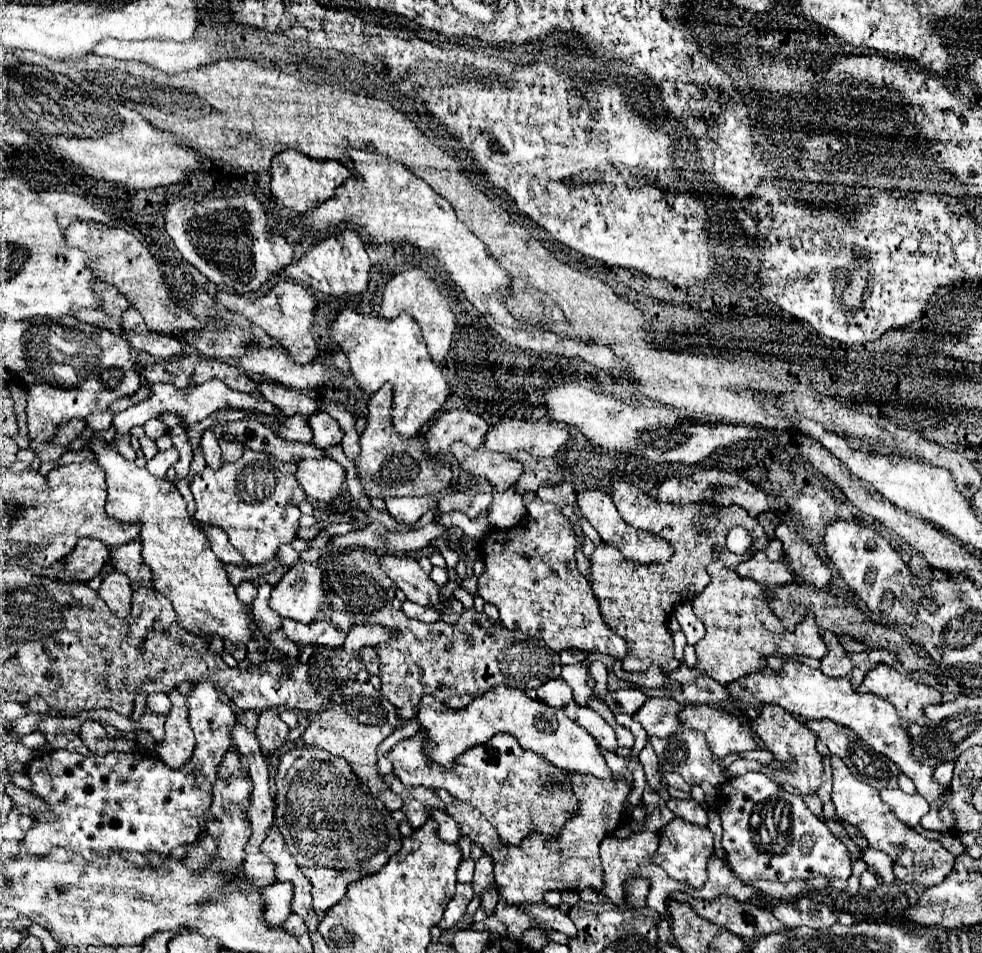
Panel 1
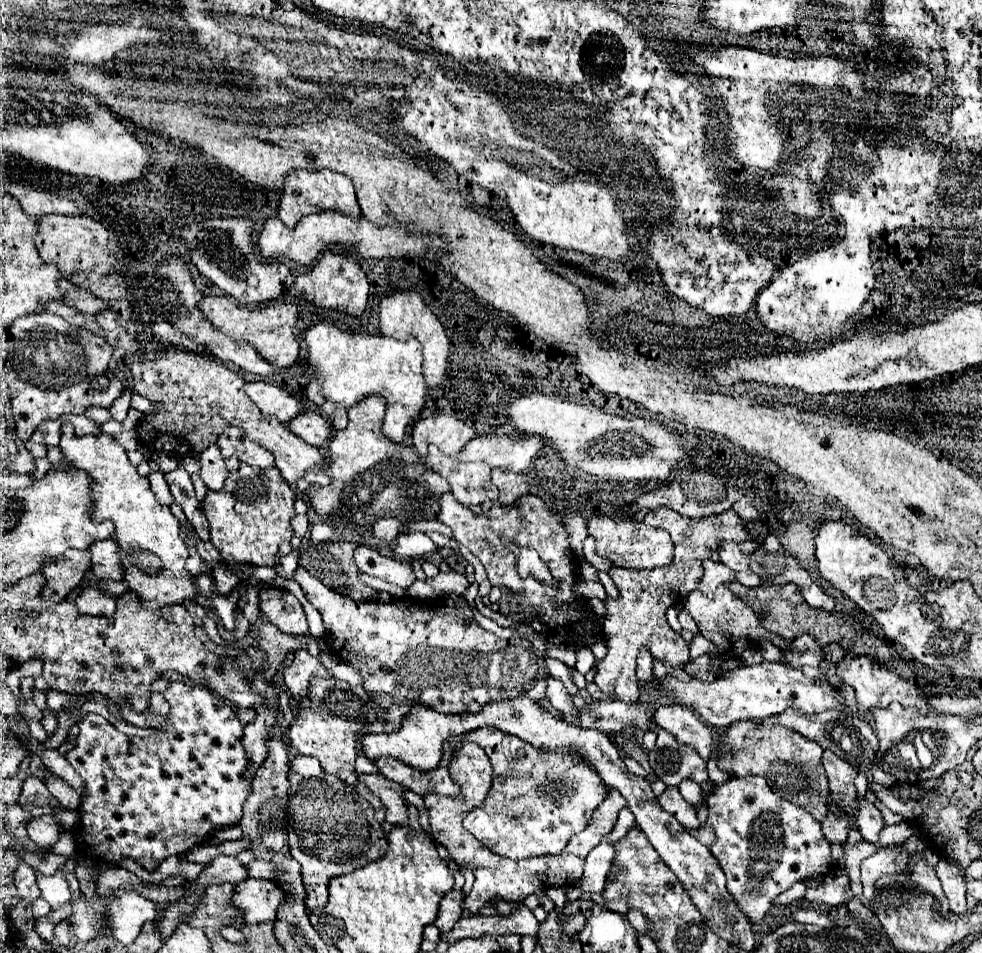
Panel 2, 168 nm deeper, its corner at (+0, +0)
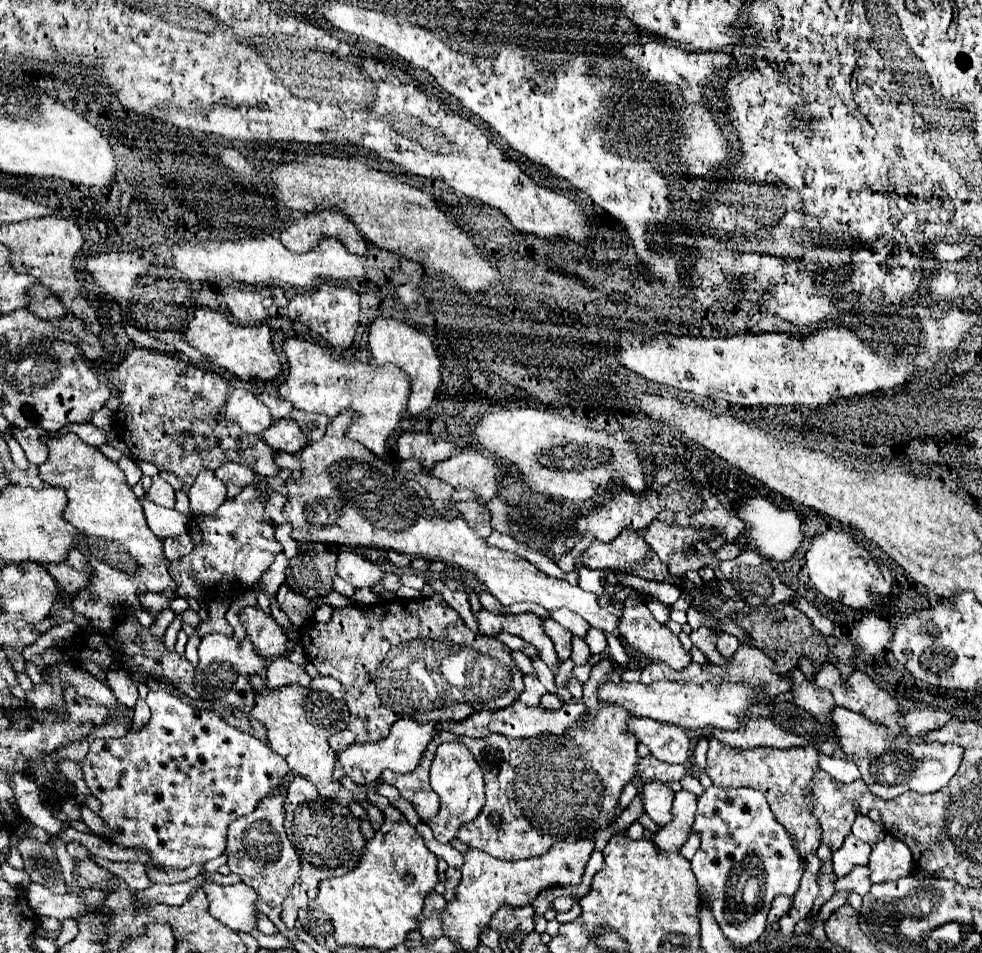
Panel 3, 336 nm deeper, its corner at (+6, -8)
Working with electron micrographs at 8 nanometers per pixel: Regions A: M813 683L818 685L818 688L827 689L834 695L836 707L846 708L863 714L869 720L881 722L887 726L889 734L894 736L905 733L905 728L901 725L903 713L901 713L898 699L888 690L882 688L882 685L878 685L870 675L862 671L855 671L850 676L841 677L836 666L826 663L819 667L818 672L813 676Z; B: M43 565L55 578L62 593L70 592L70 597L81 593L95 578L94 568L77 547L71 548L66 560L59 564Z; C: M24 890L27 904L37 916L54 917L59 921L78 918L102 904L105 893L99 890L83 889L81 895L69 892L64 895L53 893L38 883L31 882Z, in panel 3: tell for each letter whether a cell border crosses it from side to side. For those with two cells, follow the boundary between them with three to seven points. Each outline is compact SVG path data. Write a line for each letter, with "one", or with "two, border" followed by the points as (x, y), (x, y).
A: one
B: one
C: one

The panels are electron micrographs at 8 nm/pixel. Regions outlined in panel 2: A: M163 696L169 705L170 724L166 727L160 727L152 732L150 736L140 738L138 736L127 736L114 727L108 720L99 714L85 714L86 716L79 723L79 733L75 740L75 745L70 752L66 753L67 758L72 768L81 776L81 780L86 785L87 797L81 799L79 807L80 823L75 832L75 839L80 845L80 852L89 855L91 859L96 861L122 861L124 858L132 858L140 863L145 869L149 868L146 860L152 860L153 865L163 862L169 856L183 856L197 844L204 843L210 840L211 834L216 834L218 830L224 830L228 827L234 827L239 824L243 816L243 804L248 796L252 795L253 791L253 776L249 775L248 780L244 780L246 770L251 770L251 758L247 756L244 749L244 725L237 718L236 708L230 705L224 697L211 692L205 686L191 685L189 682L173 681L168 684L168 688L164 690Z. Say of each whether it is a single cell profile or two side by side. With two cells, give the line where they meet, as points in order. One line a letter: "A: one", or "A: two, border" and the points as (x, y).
A: one

